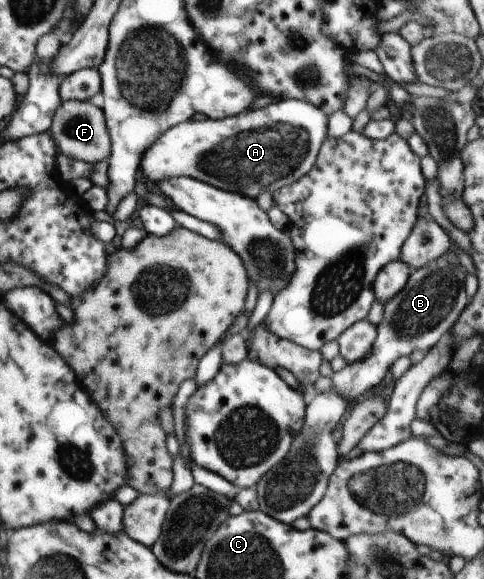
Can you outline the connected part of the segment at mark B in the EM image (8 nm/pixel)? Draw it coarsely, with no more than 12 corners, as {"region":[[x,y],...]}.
{"region":[[453,248],[385,302],[363,360],[333,371],[353,404],[395,360],[431,350],[467,306]]}

